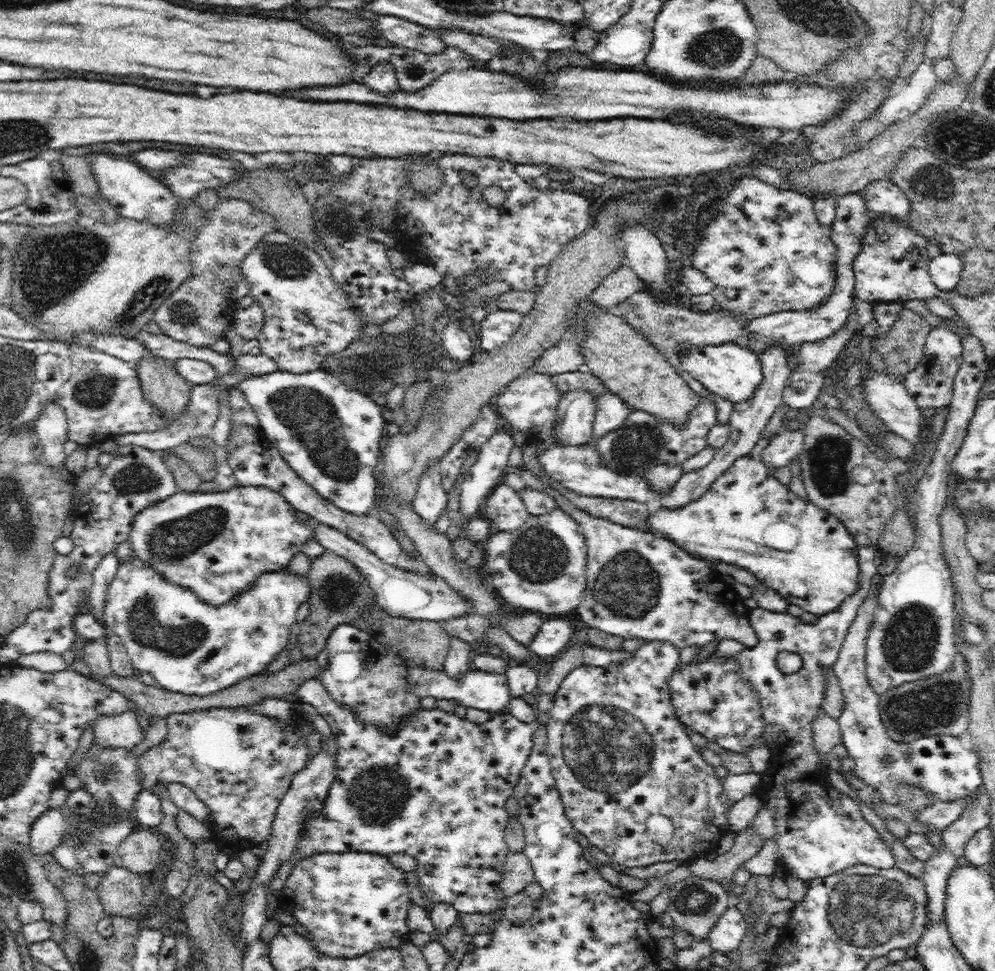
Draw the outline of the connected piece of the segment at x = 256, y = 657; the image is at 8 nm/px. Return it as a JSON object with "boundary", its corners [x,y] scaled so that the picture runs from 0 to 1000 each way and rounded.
{"boundary":[[[137,572],[131,573],[129,577],[121,580],[115,597],[111,600],[106,623],[104,626],[104,639],[108,647],[112,647],[125,661],[128,673],[134,682],[134,687],[142,692],[148,692],[155,697],[156,705],[169,710],[173,713],[182,713],[186,716],[199,716],[209,717],[214,713],[229,709],[231,705],[237,704],[240,700],[247,697],[263,693],[264,690],[273,682],[281,671],[287,669],[289,665],[290,649],[296,641],[296,634],[299,626],[306,620],[310,620],[312,616],[312,605],[310,604],[309,596],[297,592],[295,588],[291,589],[289,586],[281,586],[273,589],[266,589],[259,593],[252,601],[252,605],[247,610],[242,610],[235,614],[230,621],[219,623],[211,623],[207,619],[201,618],[195,609],[179,604],[167,596],[163,596],[163,592],[147,578],[143,578]]]}

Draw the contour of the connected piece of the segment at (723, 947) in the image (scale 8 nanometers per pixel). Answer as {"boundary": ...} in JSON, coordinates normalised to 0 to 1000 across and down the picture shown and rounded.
{"boundary":[[[741,933],[732,934],[712,963],[717,980],[738,980],[750,964],[752,950]]]}

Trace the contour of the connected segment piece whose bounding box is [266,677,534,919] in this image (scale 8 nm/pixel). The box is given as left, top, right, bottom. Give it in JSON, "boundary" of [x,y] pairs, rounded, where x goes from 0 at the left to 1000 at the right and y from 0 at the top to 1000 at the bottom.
{"boundary":[[[321,697],[316,699],[307,700],[295,714],[295,718],[301,723],[313,725],[320,734],[326,739],[326,743],[333,749],[333,754],[338,757],[338,802],[334,807],[331,815],[331,820],[326,826],[326,832],[322,836],[316,836],[308,846],[308,851],[302,859],[302,865],[299,865],[298,875],[292,883],[292,886],[285,888],[277,902],[271,906],[269,910],[269,933],[267,933],[267,944],[269,946],[276,942],[276,937],[281,933],[282,917],[286,911],[289,901],[292,899],[293,893],[299,888],[314,883],[318,880],[326,880],[326,877],[372,877],[380,878],[382,881],[392,882],[397,878],[406,877],[412,880],[418,887],[420,887],[420,893],[418,893],[418,900],[421,906],[421,915],[427,921],[428,925],[432,925],[435,931],[440,929],[447,929],[453,931],[457,936],[462,939],[468,939],[468,941],[488,941],[494,940],[497,943],[497,939],[505,933],[507,933],[506,919],[503,915],[503,907],[506,903],[506,893],[512,880],[510,869],[507,867],[507,853],[511,849],[512,839],[509,837],[509,824],[516,821],[517,812],[521,808],[524,793],[530,787],[533,774],[536,770],[536,757],[537,748],[535,746],[525,745],[520,742],[519,738],[514,737],[510,732],[495,735],[493,742],[486,744],[483,748],[476,746],[472,742],[462,739],[458,735],[451,735],[443,730],[423,730],[418,733],[414,738],[409,738],[408,745],[405,745],[398,756],[392,757],[390,751],[380,749],[374,746],[368,746],[366,743],[360,740],[360,736],[356,732],[348,727],[338,723],[332,717],[332,714],[326,709]]]}

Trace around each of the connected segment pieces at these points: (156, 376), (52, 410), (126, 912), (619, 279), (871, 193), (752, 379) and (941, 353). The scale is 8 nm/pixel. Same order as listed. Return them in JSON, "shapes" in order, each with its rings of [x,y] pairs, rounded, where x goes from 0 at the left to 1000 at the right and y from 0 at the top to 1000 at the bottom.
{"shapes":[[[[155,367],[136,375],[147,412],[164,426],[169,436],[183,428],[183,424],[191,414],[194,398],[178,385],[173,373]]],[[[48,414],[39,422],[33,438],[46,474],[58,484],[64,480],[67,469],[64,455],[67,450],[67,428],[63,420],[55,414]]],[[[115,892],[103,899],[103,906],[95,917],[105,941],[137,945],[145,925],[145,916],[139,899]]],[[[625,272],[615,280],[601,297],[597,298],[594,309],[605,318],[617,319],[623,316],[638,301],[650,298],[650,294],[631,275]]],[[[894,183],[874,187],[866,196],[866,201],[870,205],[870,213],[879,221],[893,220],[903,228],[913,230],[915,207],[911,199],[907,198],[907,195],[901,192]]],[[[740,352],[693,358],[689,363],[683,363],[679,370],[674,368],[674,373],[679,376],[681,382],[704,393],[713,404],[737,416],[756,410],[767,391],[763,366],[752,356],[747,358]]],[[[947,333],[935,338],[935,344],[931,347],[929,365],[922,379],[910,388],[908,396],[919,409],[926,420],[945,421],[953,419],[958,406],[958,394],[964,383],[967,371],[967,348],[956,337],[956,334]]]]}

